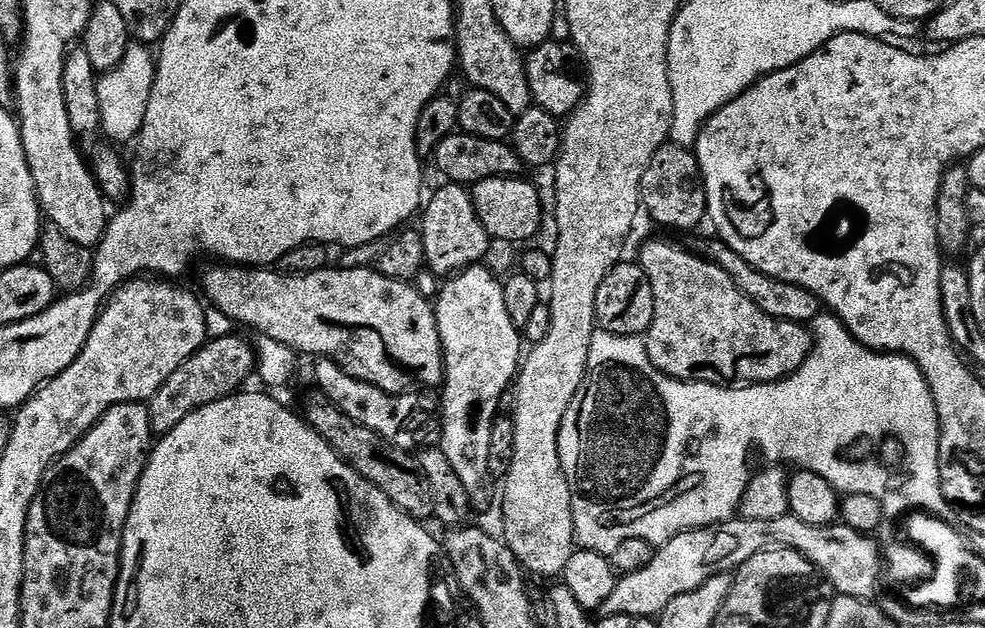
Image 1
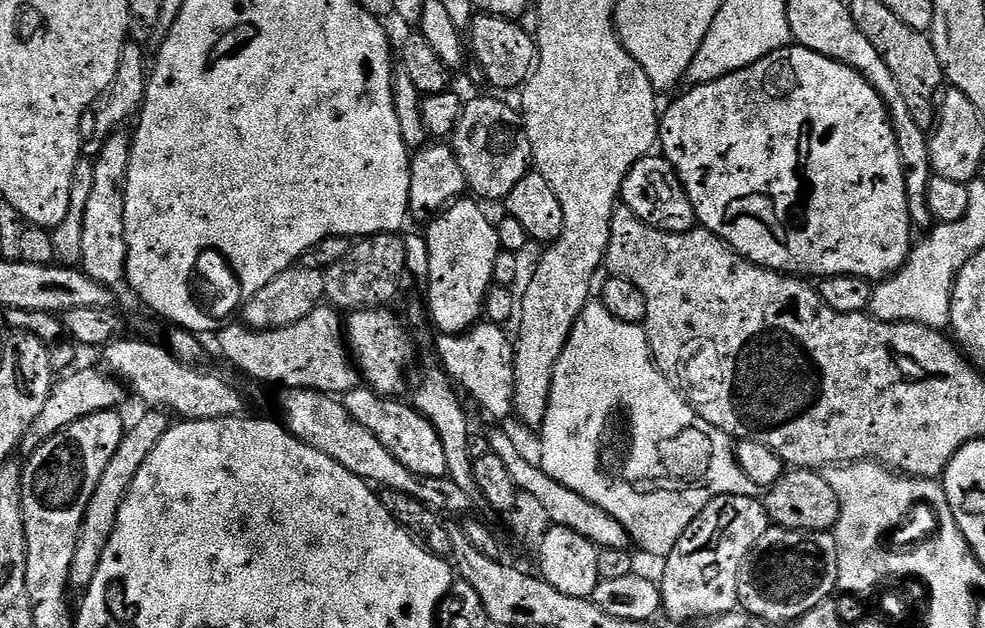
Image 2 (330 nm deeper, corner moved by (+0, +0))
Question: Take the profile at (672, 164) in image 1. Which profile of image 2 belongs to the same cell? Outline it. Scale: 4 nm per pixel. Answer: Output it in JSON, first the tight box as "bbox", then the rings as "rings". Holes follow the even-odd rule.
{"bbox":[620,154,698,232],"rings":[[[660,154],[644,156],[628,171],[620,187],[620,200],[643,224],[663,232],[690,232],[698,224],[684,183],[673,170],[672,163]]]}

